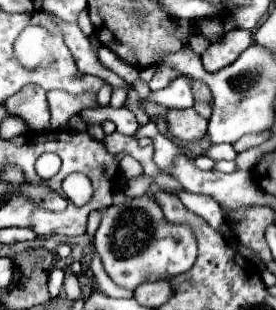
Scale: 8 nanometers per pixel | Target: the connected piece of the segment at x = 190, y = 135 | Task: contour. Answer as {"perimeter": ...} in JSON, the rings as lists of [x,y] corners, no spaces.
{"perimeter":[[[168,109],[166,123],[170,135],[184,143],[200,141],[208,129],[208,121],[194,109]]]}

